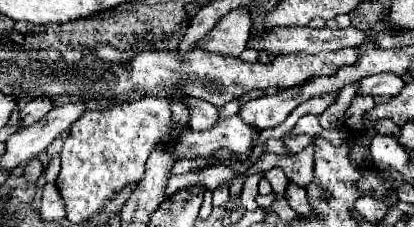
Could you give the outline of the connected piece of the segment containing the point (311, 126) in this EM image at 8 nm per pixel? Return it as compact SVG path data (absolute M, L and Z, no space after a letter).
M309 115L309 117L301 117L301 119L297 121L297 125L295 125L283 139L295 137L295 135L301 135L301 133L317 135L317 133L321 133L321 131L323 131L323 129L319 127L319 117L317 117L317 115Z

